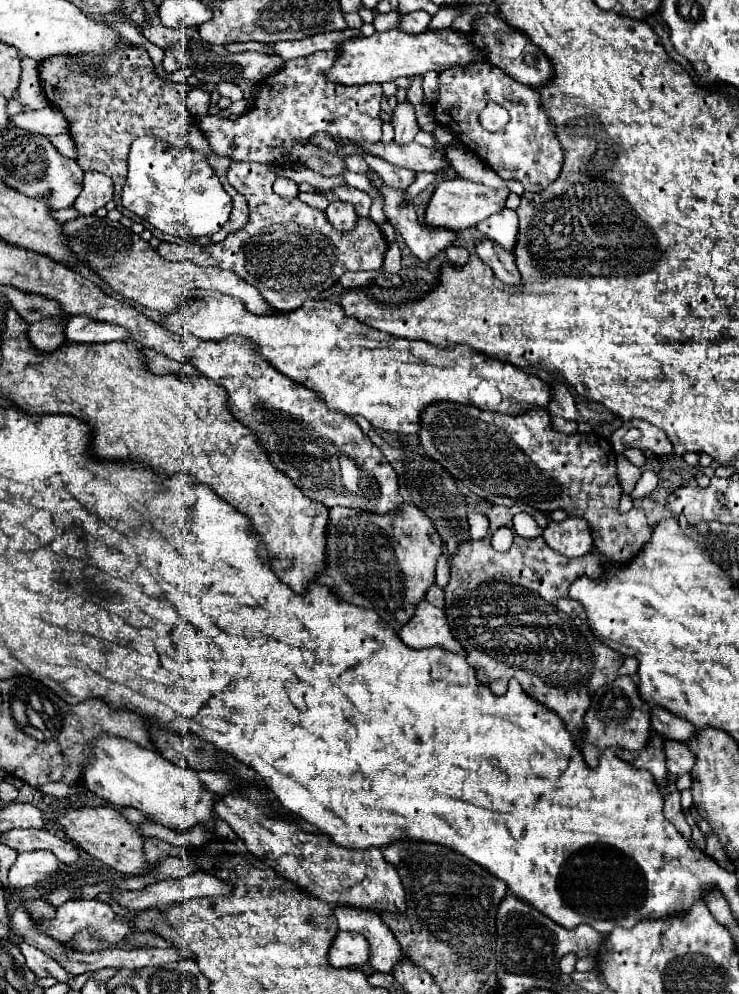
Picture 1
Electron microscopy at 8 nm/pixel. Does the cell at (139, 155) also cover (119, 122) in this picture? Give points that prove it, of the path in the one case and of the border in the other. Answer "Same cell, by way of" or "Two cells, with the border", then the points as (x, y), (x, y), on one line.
Two cells, with the border (125, 208), (122, 204), (122, 190), (128, 175), (128, 154), (133, 141), (137, 137), (144, 134), (154, 134), (177, 147), (189, 146), (194, 150)

